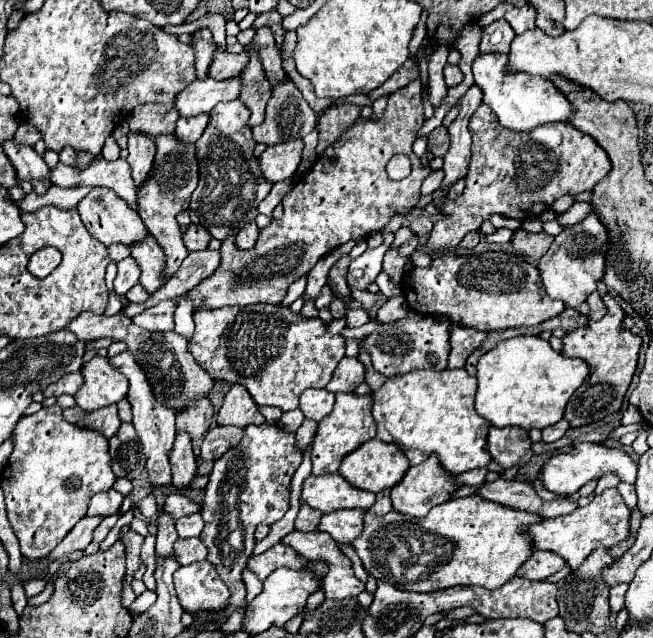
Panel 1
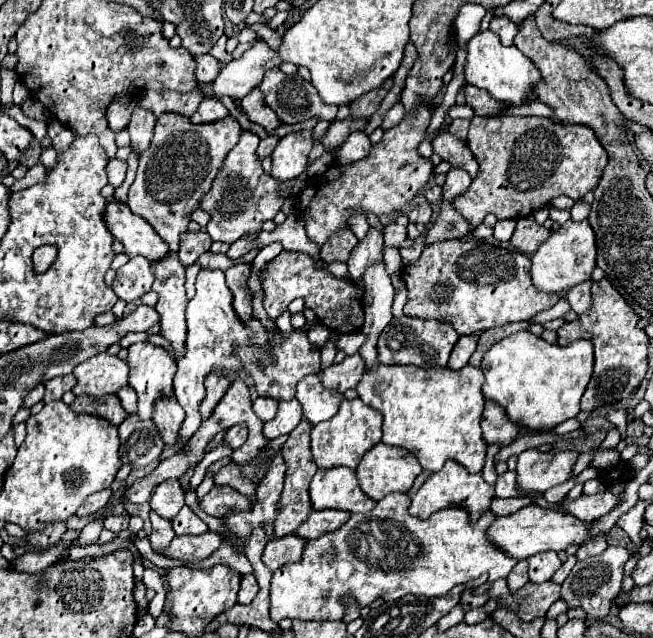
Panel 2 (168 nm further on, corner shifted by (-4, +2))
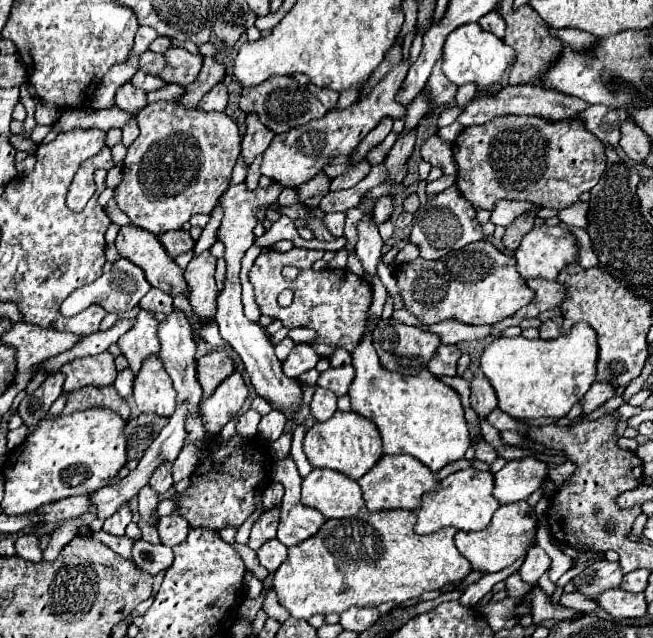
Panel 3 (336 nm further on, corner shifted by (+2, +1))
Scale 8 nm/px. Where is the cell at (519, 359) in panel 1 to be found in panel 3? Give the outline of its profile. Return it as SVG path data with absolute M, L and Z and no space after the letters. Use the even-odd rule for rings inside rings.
M577 323L563 337L543 341L525 337L499 337L489 343L481 357L481 371L491 381L499 409L511 417L565 417L589 391L597 375L597 333L589 323Z

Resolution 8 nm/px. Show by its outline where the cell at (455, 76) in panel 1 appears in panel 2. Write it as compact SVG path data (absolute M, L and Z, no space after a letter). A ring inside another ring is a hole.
M465 84L461 88L461 92L465 94L465 100L471 108L475 108L475 114L479 116L497 116L501 108L505 108L503 104L499 104L497 100L491 100L489 92L483 92L481 88L475 88L471 84Z

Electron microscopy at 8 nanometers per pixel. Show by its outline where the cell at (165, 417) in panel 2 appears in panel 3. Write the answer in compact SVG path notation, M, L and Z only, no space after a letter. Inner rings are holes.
M147 357L133 381L133 399L141 413L171 417L175 411L175 389L161 365L161 357Z

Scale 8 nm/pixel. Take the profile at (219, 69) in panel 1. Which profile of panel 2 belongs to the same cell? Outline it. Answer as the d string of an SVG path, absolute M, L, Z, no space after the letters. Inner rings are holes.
M205 54L205 56L197 56L197 80L201 84L209 84L211 80L215 80L215 76L219 76L221 68L223 68L223 62L213 58L211 54Z

